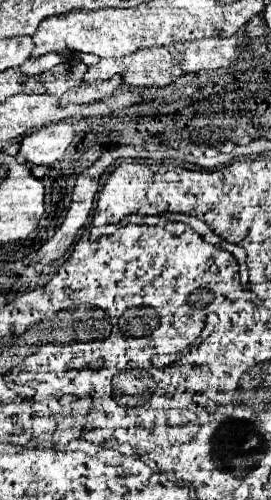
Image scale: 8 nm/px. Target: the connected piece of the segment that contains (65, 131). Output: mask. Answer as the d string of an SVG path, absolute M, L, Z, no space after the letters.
M56 122L52 126L44 126L42 130L36 130L28 138L24 138L20 142L18 154L30 164L48 166L62 158L62 154L70 146L72 138L74 138L72 124Z

